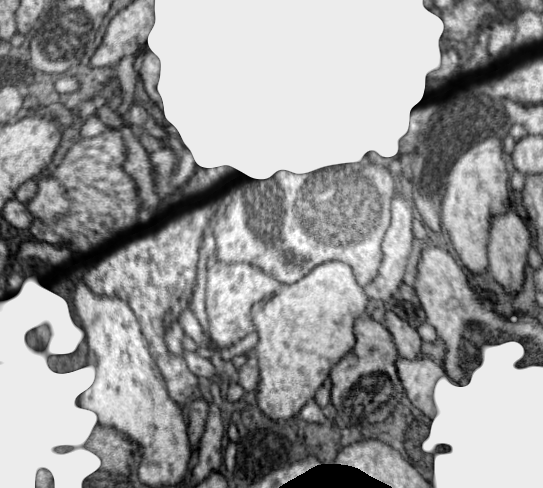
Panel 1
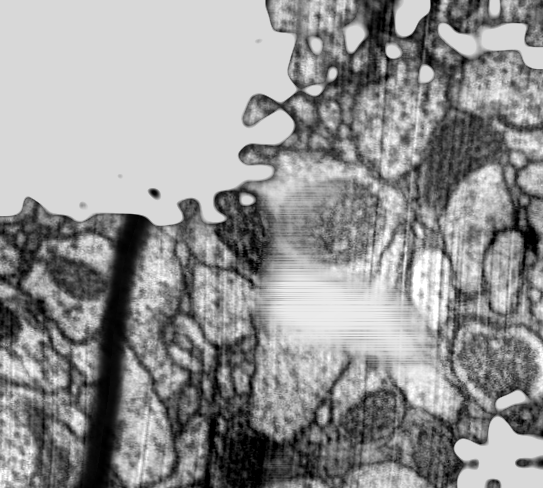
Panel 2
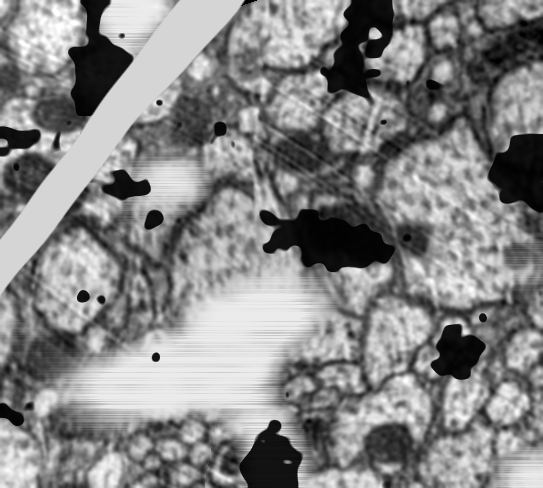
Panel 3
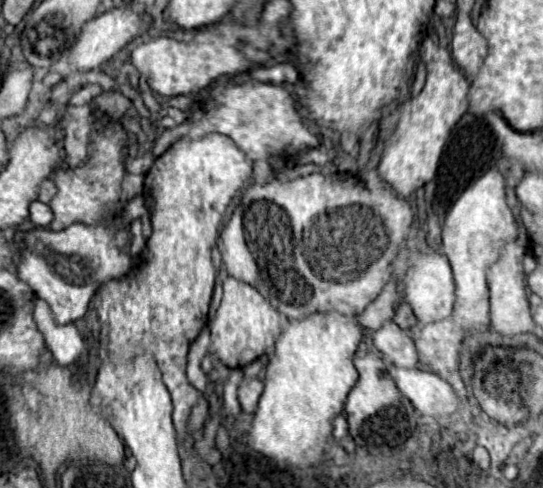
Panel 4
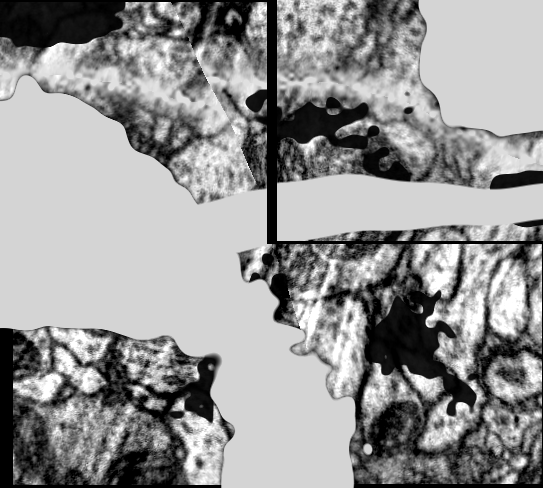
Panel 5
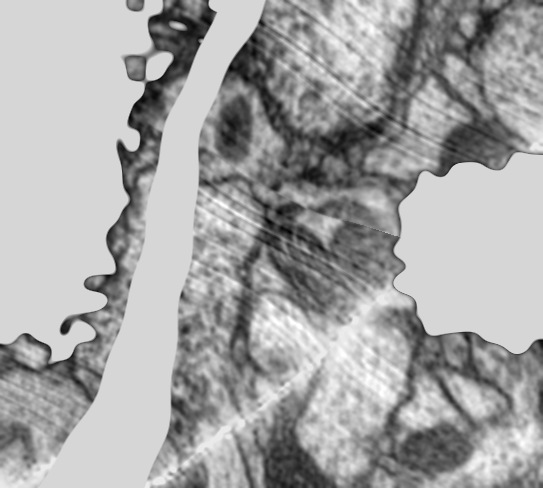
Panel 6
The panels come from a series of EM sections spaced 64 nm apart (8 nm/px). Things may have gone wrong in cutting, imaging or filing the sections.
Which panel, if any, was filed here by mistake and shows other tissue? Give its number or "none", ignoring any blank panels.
3

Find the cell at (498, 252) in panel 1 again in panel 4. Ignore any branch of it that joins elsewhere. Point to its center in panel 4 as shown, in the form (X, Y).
(507, 284)

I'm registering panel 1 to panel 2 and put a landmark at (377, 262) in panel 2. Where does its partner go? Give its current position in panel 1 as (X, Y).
(380, 249)

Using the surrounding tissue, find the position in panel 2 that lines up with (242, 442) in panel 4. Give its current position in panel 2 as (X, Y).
(238, 421)

